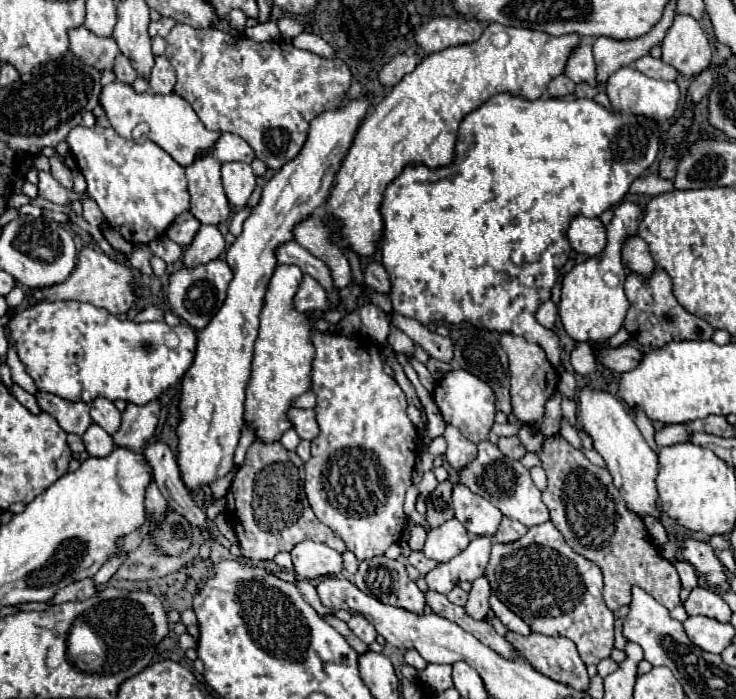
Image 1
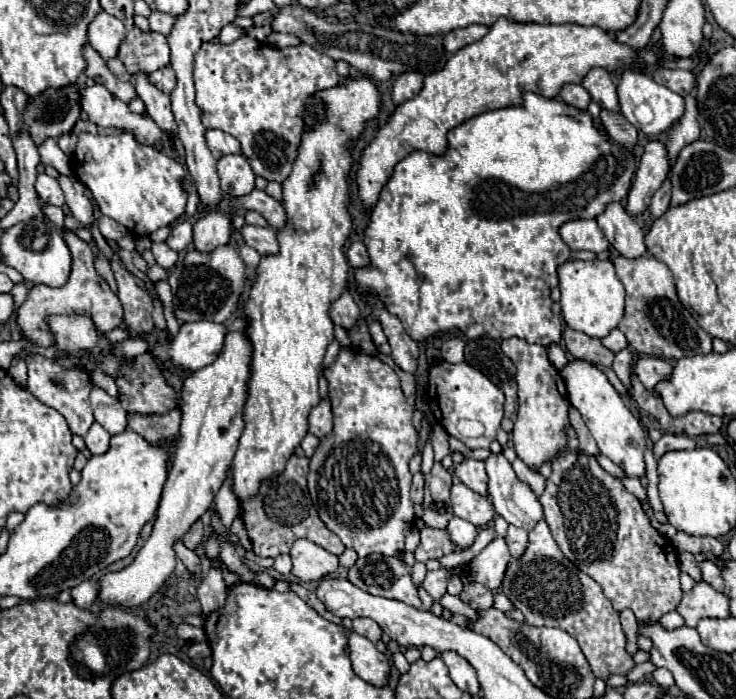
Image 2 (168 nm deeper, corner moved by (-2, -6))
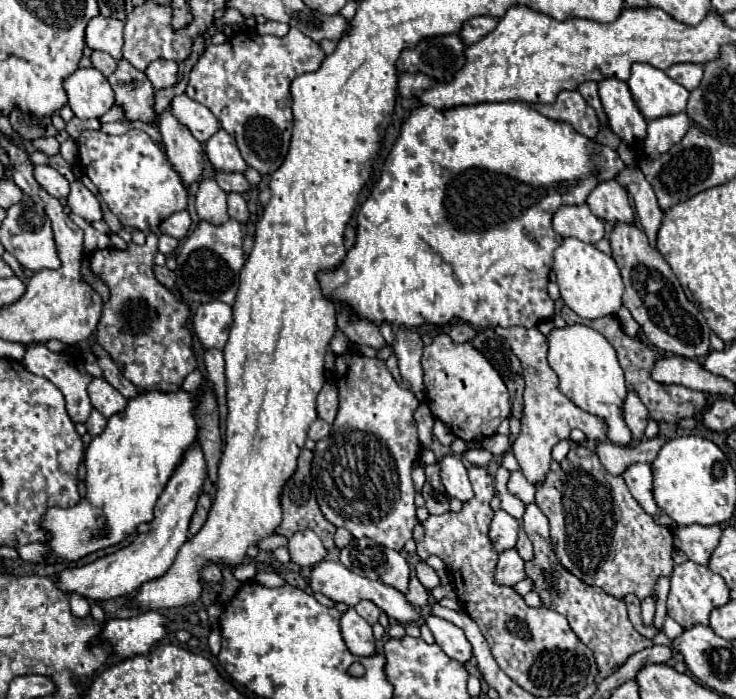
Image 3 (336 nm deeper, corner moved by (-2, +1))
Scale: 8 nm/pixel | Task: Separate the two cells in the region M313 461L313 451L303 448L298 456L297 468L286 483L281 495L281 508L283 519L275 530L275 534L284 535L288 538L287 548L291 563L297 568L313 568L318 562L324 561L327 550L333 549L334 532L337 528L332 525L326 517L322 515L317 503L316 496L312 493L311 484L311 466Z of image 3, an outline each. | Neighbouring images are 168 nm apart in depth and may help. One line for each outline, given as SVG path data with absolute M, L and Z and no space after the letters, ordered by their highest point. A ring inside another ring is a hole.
M303 448L298 456L297 468L290 477L290 480L286 483L281 495L281 508L283 511L283 519L275 530L275 534L284 535L286 538L292 537L297 531L304 529L312 529L318 537L322 540L324 548L327 550L333 549L334 544L334 532L337 528L332 525L330 521L326 520L326 517L322 515L320 507L317 503L316 496L312 493L311 484L311 466L313 461L313 451Z
M312 529L297 531L288 538L287 548L291 563L297 568L313 568L318 562L324 561L327 549L322 540Z

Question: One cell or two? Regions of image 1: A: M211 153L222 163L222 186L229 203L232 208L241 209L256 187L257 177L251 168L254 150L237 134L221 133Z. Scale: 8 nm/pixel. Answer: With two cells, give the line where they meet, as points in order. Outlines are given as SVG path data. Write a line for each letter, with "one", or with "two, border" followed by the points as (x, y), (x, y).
A: two, border (222, 163), (238, 160), (250, 164)

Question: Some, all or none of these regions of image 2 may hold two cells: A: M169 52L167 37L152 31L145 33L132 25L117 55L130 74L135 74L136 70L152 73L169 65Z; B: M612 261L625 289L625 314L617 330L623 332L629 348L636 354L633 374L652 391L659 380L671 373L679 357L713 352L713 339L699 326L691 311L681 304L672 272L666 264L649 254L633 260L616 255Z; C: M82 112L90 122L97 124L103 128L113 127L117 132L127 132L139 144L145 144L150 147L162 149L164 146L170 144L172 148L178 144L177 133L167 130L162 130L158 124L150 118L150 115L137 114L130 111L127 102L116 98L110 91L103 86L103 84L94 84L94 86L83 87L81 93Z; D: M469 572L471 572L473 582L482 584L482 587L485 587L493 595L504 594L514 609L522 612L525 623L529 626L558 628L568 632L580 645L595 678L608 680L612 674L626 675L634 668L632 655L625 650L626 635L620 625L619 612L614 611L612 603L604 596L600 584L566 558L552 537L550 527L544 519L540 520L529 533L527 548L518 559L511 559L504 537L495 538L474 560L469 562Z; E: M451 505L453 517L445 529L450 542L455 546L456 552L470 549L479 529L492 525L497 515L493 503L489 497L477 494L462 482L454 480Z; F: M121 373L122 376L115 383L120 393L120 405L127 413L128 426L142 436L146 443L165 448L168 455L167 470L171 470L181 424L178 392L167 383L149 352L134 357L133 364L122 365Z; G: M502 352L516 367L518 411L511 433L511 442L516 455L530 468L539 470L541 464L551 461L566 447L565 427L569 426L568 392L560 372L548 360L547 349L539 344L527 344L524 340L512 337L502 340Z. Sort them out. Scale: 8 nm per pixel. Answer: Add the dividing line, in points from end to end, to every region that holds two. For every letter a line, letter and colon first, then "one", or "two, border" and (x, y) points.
A: one
B: two, border (636, 356), (639, 354), (653, 355), (667, 360), (670, 359), (673, 362)
C: one
D: two, border (512, 560), (506, 565), (498, 588), (500, 592)
E: two, border (453, 515), (470, 521), (478, 529)
F: two, border (178, 405), (167, 413), (162, 414), (127, 414)
G: one

